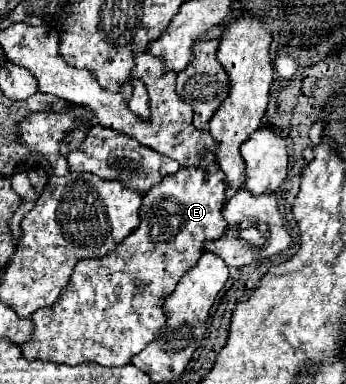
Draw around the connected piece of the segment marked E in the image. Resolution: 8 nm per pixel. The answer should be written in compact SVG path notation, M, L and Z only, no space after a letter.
M207 153L201 161L199 167L181 167L177 173L173 175L167 175L161 183L157 183L155 187L151 187L151 191L147 191L143 195L143 205L141 205L141 223L139 227L123 241L119 243L107 257L101 257L101 259L85 259L85 261L79 261L71 273L71 279L67 283L67 287L61 291L59 299L51 305L51 307L43 307L39 311L35 311L31 315L31 321L33 321L33 335L27 343L21 345L21 351L23 357L27 360L40 359L43 361L52 361L53 363L63 363L63 365L79 365L79 363L99 363L103 367L121 367L121 365L127 365L131 361L133 355L137 355L139 351L143 351L151 341L153 337L159 333L159 329L163 327L165 323L165 315L163 315L163 301L167 295L173 293L175 285L179 283L179 279L191 269L195 267L195 263L199 261L199 257L203 255L203 243L205 241L211 241L211 239L219 239L223 235L223 229L227 227L227 223L223 223L223 217L221 217L221 207L225 203L225 173L219 169L217 165L217 159L215 155Z

